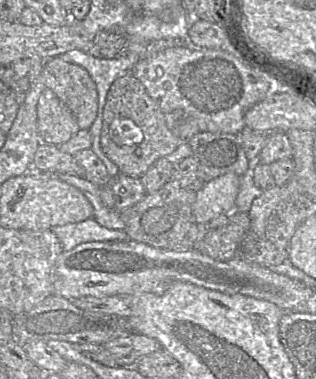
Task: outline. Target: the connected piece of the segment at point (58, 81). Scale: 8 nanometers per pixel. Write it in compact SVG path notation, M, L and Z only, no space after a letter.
M60 56L46 59L41 74L36 80L40 80L48 89L71 110L80 129L90 129L98 109L98 94L96 84L89 73L81 66L64 61Z

